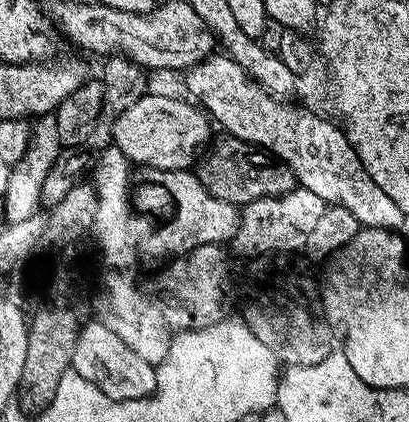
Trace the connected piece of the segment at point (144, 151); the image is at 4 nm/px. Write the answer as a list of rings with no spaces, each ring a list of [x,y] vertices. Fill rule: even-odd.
[[[148,94],[134,102],[116,120],[114,147],[120,148],[135,166],[148,164],[151,168],[159,168],[160,173],[190,169],[200,159],[199,147],[208,143],[207,135],[212,125],[194,103],[184,100],[175,96]]]

